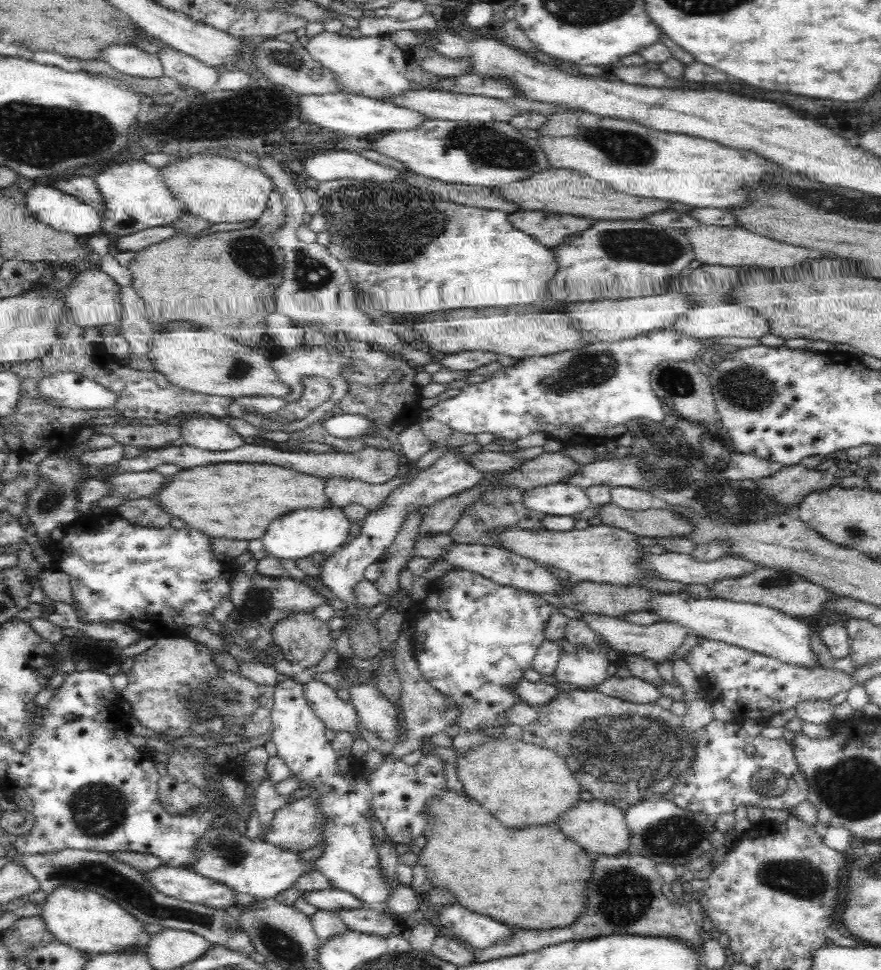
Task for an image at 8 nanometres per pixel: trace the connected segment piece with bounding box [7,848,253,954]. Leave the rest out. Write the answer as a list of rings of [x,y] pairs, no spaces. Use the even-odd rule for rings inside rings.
[[[68,848],[62,852],[42,854],[42,856],[39,854],[19,856],[12,851],[8,853],[7,857],[11,862],[24,865],[38,881],[39,890],[44,893],[52,893],[54,888],[60,888],[59,886],[63,884],[75,890],[90,890],[118,903],[118,906],[124,907],[134,918],[138,918],[146,924],[158,924],[164,929],[193,931],[194,934],[207,939],[210,944],[224,945],[228,949],[240,953],[248,954],[253,950],[245,931],[236,926],[236,921],[228,911],[166,897],[162,893],[150,889],[140,871],[126,866],[123,862],[112,860],[109,853]]]

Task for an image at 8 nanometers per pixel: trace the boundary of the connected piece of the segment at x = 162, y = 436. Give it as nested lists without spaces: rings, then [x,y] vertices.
[[[162,422],[156,426],[94,426],[98,434],[113,436],[117,443],[132,444],[140,449],[162,449],[169,446],[171,440],[180,436],[180,428]]]

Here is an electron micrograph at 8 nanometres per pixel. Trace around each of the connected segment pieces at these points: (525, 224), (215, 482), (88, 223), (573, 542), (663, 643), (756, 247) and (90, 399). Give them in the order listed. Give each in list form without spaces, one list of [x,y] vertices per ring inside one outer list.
[[[519,210],[508,216],[514,228],[524,231],[548,248],[562,244],[568,237],[581,233],[582,230],[588,230],[591,225],[588,218],[545,211]]]
[[[224,462],[181,469],[175,475],[170,475],[170,478],[150,497],[160,502],[171,518],[180,518],[185,526],[200,530],[211,538],[248,541],[261,538],[276,517],[296,509],[329,508],[332,505],[324,491],[324,478],[262,463]]]
[[[35,185],[24,193],[26,209],[38,224],[46,225],[58,234],[85,238],[98,232],[102,218],[90,206],[60,190]]]
[[[595,525],[582,530],[570,529],[556,532],[544,529],[506,528],[498,534],[500,548],[531,560],[542,568],[557,568],[565,573],[574,583],[578,581],[597,582],[602,584],[632,584],[634,580],[648,578],[636,574],[632,562],[640,556],[636,550],[634,536],[621,527]]]
[[[582,613],[580,621],[583,621],[588,629],[600,635],[608,643],[611,644],[611,649],[620,655],[640,655],[646,659],[653,660],[656,663],[673,659],[684,647],[684,644],[689,641],[691,636],[690,631],[686,628],[678,626],[674,623],[657,622],[650,626],[636,626],[628,624],[619,618],[611,618],[608,615]]]
[[[700,225],[694,226],[694,228],[686,228],[684,233],[690,239],[693,254],[701,265],[788,268],[788,266],[794,266],[806,258],[816,258],[816,252],[810,252],[804,248],[794,248],[788,244],[780,244],[776,240],[744,231],[740,227]]]
[[[68,371],[68,374],[54,374],[40,382],[40,392],[45,402],[64,405],[73,409],[103,409],[114,401],[114,393],[84,375]]]

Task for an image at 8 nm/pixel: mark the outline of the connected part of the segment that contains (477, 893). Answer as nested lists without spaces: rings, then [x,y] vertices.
[[[446,789],[444,791],[436,792],[426,802],[424,806],[424,830],[422,836],[424,836],[426,843],[421,847],[419,854],[417,854],[417,864],[420,864],[426,871],[425,878],[430,882],[431,888],[434,891],[446,891],[450,893],[456,903],[468,910],[475,912],[476,914],[482,914],[482,916],[490,916],[492,920],[496,922],[502,922],[502,924],[516,924],[520,928],[554,928],[554,926],[566,926],[570,922],[576,920],[578,912],[582,912],[582,896],[584,896],[584,882],[588,878],[588,868],[590,868],[590,860],[586,858],[584,854],[585,850],[573,839],[570,839],[567,835],[562,834],[562,831],[558,830],[554,824],[548,823],[545,825],[530,825],[528,828],[515,829],[515,828],[502,828],[501,822],[494,818],[479,803],[469,799],[463,793],[456,793],[452,789]]]

